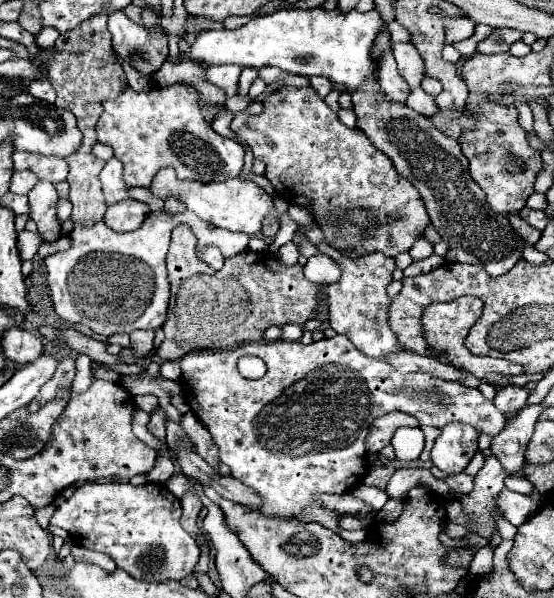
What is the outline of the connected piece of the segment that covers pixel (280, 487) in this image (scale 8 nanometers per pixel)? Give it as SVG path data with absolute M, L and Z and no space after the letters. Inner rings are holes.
M344 335L320 339L310 345L278 339L272 343L248 343L230 351L196 351L180 359L180 367L180 385L186 393L186 401L218 445L220 461L230 467L234 479L260 495L260 515L284 521L296 521L304 507L312 503L320 505L322 493L342 495L364 481L368 473L364 441L368 437L368 427L380 415L400 409L402 413L418 417L420 425L432 427L444 427L450 421L464 421L478 429L478 433L486 435L498 435L506 425L500 409L496 409L496 405L478 389L444 381L428 373L400 373L386 361L362 355ZM244 353L256 355L266 363L268 371L262 379L250 381L238 373L236 363Z

